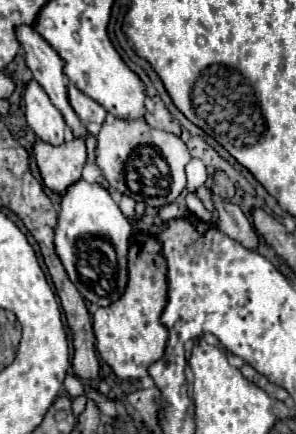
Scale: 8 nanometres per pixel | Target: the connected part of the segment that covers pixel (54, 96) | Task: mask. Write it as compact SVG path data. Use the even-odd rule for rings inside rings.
M20 24L16 26L16 38L20 42L20 46L24 48L24 58L26 58L26 66L32 70L34 80L46 90L46 94L50 96L52 104L62 112L66 124L72 128L74 136L84 138L86 136L86 128L82 126L82 122L78 120L76 112L72 110L68 96L66 96L66 86L62 82L62 58L56 54L56 50L28 24Z

